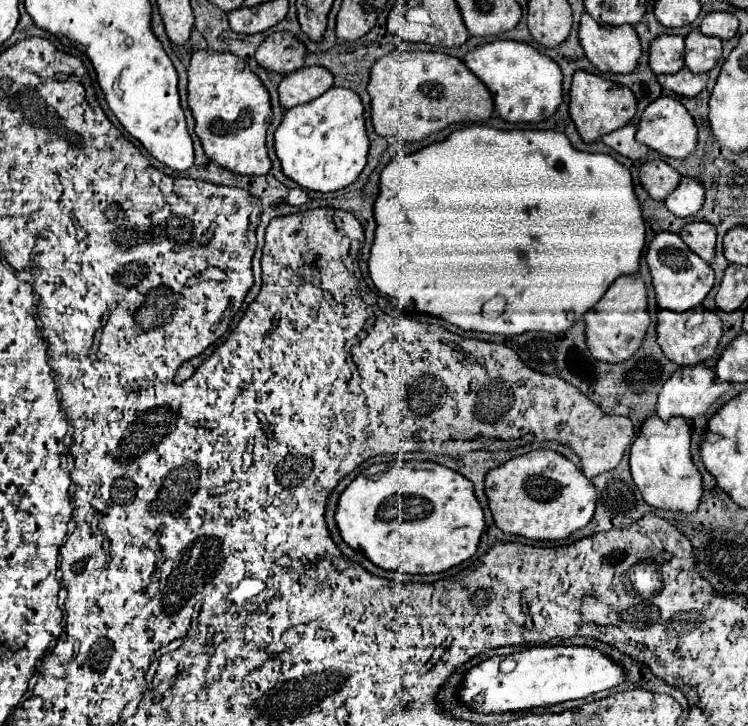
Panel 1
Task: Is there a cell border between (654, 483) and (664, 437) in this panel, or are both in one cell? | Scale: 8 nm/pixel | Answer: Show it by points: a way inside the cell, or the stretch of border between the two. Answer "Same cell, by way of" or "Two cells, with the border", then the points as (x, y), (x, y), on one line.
Same cell, by way of (655, 460)

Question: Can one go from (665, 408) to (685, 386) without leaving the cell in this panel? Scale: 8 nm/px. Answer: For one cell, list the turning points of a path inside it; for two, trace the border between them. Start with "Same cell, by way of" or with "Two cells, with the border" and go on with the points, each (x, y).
Same cell, by way of (670, 393)

